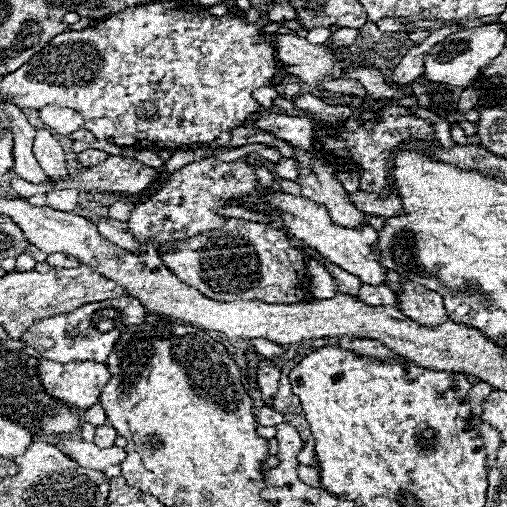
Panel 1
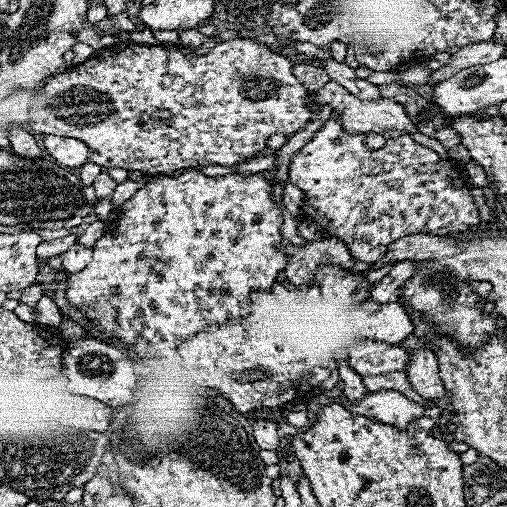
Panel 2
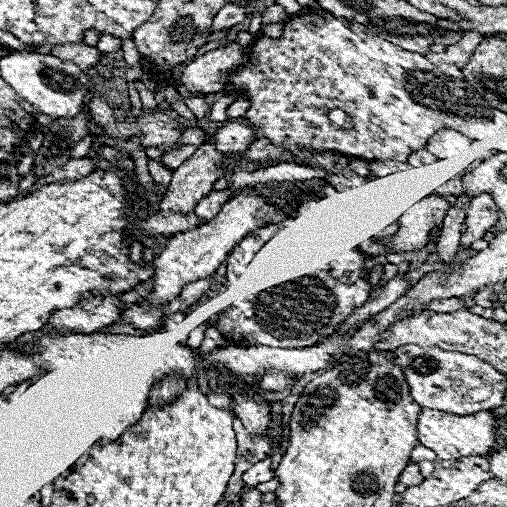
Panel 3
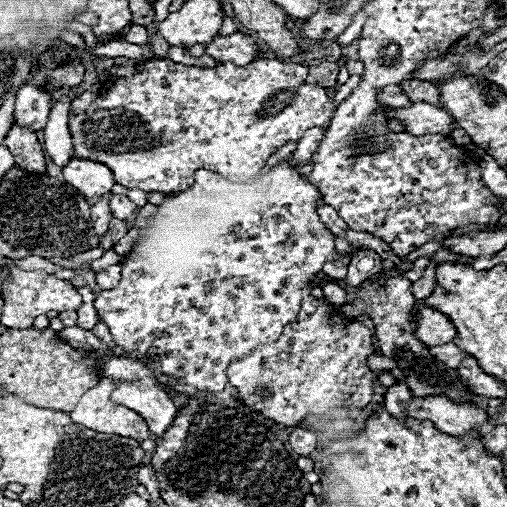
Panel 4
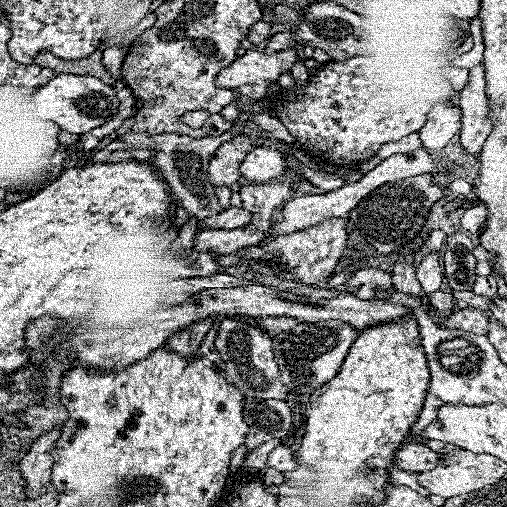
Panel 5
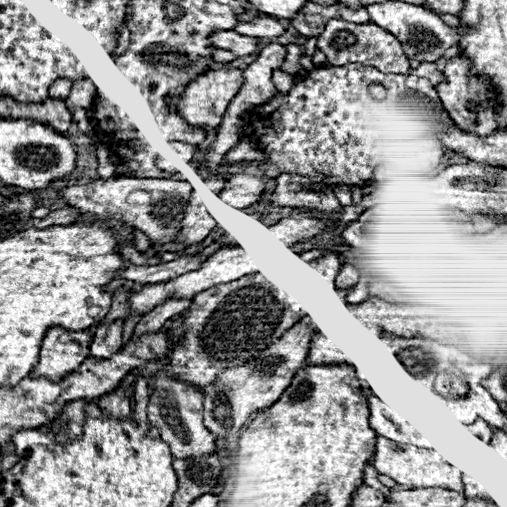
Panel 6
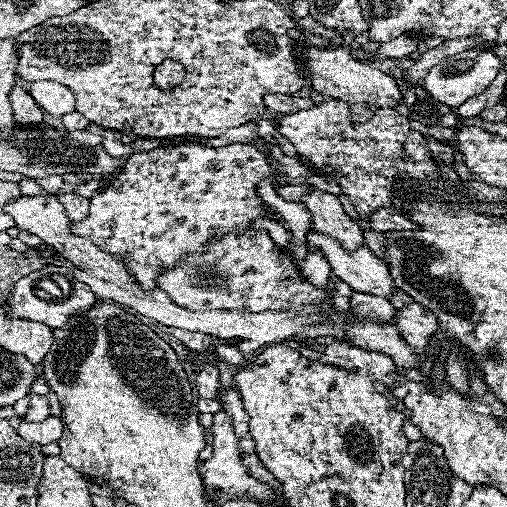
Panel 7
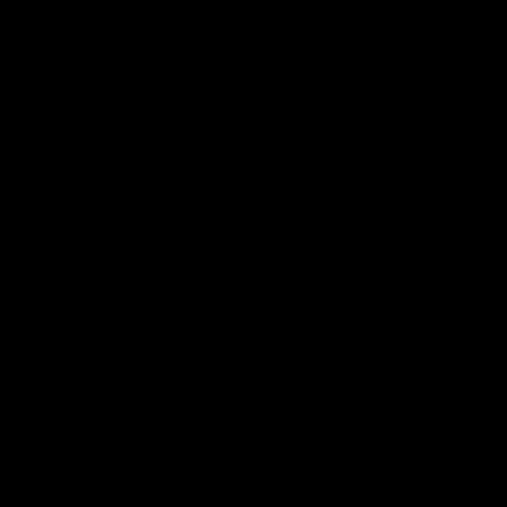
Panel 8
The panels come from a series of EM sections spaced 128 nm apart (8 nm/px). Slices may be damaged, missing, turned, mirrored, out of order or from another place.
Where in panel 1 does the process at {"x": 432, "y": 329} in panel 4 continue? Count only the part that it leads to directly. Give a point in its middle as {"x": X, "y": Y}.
{"x": 354, "y": 250}

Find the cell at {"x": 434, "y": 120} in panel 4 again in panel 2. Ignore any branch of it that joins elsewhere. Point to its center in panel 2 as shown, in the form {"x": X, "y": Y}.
{"x": 389, "y": 119}

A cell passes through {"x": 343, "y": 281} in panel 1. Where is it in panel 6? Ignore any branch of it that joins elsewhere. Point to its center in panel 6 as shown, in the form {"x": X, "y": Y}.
{"x": 156, "y": 321}

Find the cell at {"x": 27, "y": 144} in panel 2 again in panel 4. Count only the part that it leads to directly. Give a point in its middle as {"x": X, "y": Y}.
{"x": 24, "y": 147}

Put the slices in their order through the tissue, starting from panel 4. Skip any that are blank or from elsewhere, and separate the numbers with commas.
4, 2, 7, 1, 3, 6, 5

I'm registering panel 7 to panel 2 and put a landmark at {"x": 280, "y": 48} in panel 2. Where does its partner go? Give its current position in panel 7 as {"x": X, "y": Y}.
{"x": 295, "y": 14}

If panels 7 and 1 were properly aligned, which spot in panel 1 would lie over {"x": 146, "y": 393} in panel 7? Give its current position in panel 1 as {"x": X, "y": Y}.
{"x": 211, "y": 410}

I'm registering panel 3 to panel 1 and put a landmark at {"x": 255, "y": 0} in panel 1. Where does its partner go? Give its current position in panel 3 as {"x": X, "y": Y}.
{"x": 235, "y": 12}

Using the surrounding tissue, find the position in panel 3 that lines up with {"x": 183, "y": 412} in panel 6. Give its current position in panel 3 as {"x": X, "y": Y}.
{"x": 243, "y": 367}

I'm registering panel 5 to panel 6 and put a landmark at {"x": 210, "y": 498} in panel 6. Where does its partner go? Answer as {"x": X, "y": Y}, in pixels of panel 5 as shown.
{"x": 274, "y": 450}

